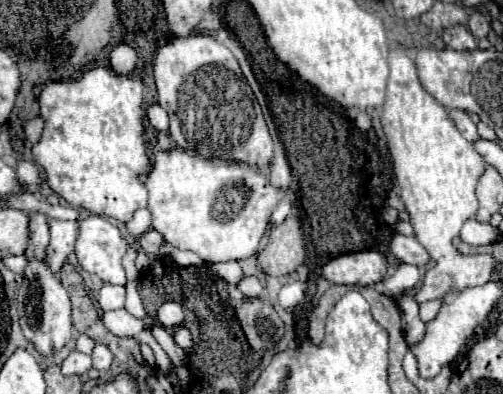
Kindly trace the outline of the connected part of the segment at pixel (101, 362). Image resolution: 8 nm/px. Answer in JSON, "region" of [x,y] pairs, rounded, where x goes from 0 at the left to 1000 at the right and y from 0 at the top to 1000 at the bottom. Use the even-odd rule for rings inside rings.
{"region":[[[191,876],[191,886],[187,886],[187,896],[183,896],[183,916],[187,916],[187,931],[199,942],[199,947],[207,947],[207,942],[215,942],[219,937],[219,926],[223,926],[223,916],[227,916],[227,901],[223,901],[223,891],[211,881],[211,876]]]}

